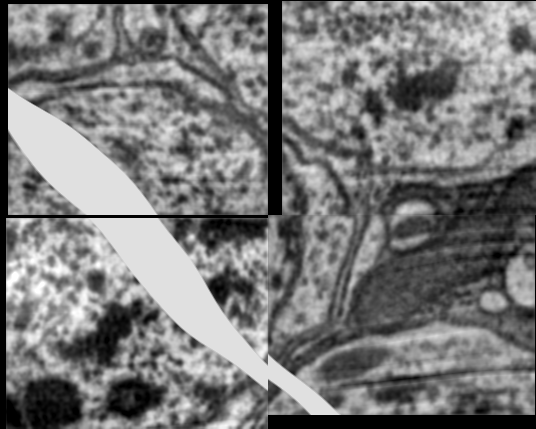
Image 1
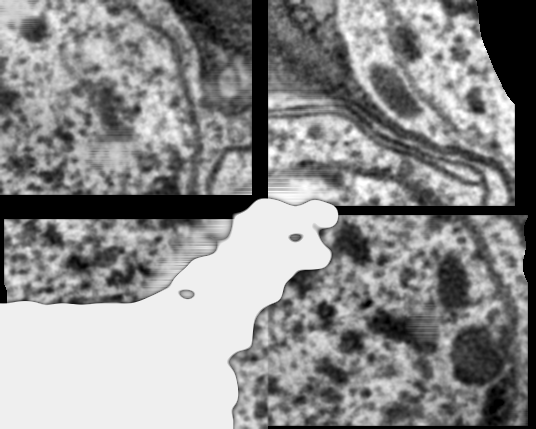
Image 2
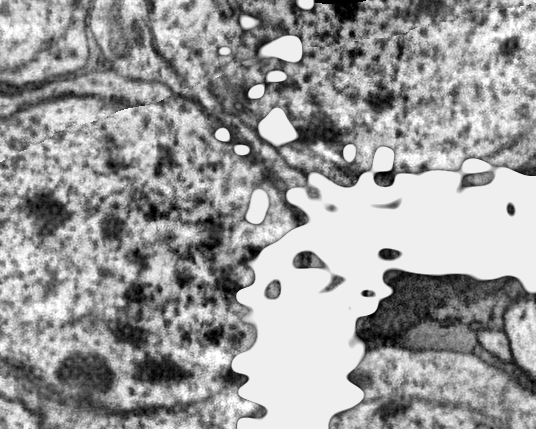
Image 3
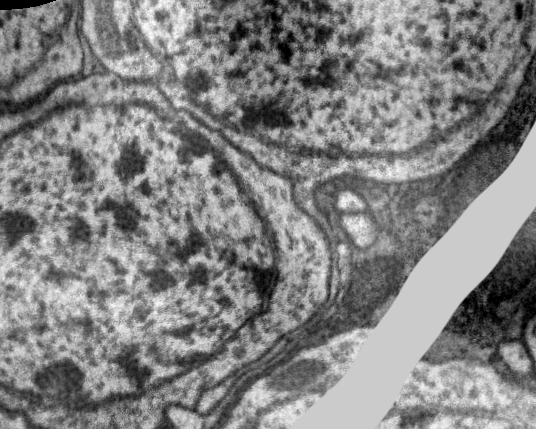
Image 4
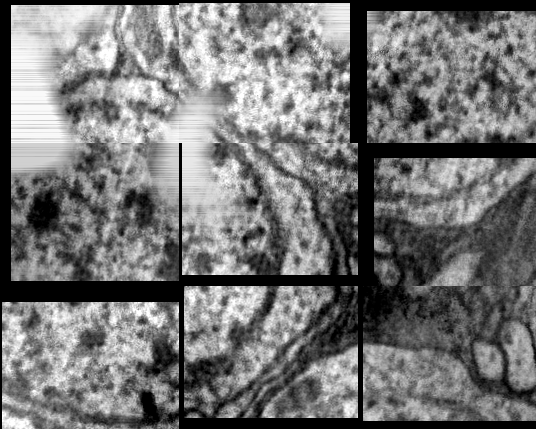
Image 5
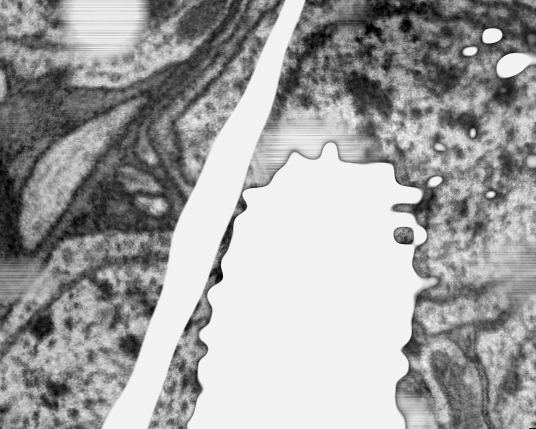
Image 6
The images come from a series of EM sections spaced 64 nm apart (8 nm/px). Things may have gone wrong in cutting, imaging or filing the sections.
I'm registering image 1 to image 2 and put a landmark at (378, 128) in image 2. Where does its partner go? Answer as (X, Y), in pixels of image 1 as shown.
(307, 343)

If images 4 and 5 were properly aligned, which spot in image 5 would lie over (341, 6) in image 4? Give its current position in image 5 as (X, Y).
(389, 43)

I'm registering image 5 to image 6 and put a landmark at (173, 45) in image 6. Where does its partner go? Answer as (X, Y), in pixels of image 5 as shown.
(318, 379)

